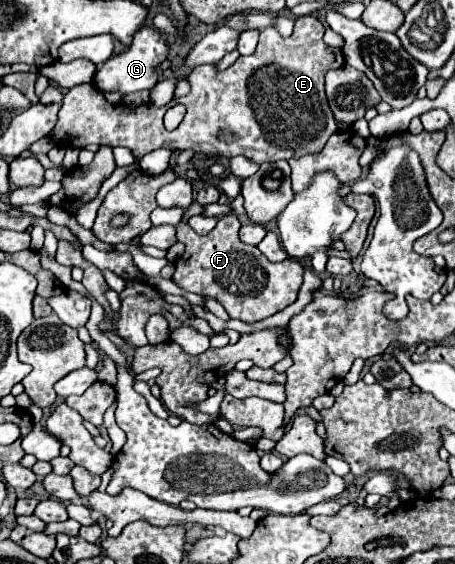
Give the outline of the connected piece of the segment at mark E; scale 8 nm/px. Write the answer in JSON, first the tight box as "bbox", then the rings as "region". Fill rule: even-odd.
{"bbox":[52,16,344,164],"region":[[[314,16],[298,18],[290,38],[280,36],[274,28],[264,28],[260,30],[258,52],[240,56],[224,72],[218,72],[212,64],[196,66],[188,74],[192,92],[174,98],[162,108],[150,102],[136,108],[108,104],[104,92],[96,90],[94,84],[80,84],[64,96],[52,140],[62,148],[84,148],[88,144],[124,146],[136,160],[158,148],[172,152],[194,150],[224,158],[246,156],[256,164],[318,154],[338,130],[326,102],[324,74],[344,64],[342,52],[330,48],[322,36],[324,26]],[[174,104],[184,104],[186,116],[176,130],[168,132],[162,118]]]}

